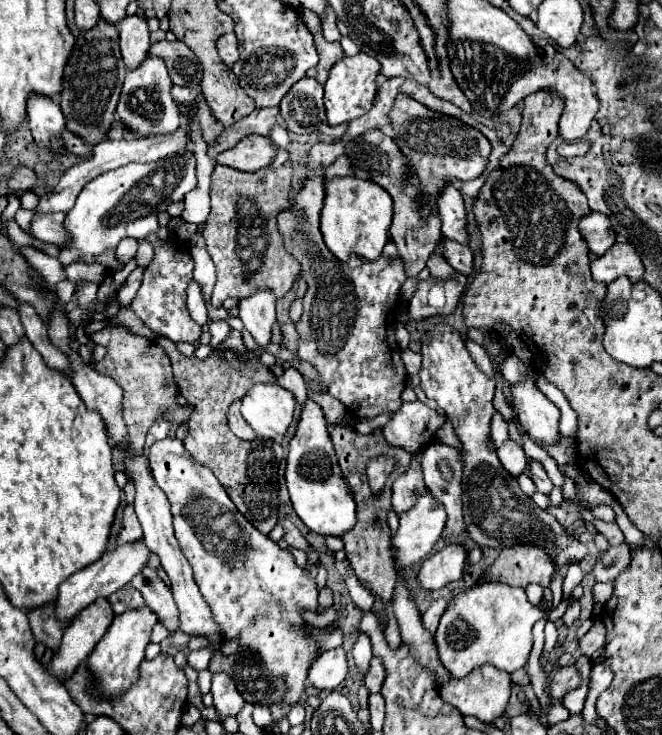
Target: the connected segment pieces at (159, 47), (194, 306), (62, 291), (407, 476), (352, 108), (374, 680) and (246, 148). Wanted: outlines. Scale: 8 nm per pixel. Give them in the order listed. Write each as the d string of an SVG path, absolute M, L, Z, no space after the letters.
M182 41L152 43L148 55L158 55L164 59L174 85L184 85L184 87L200 85L202 81L200 61L196 61L196 55L192 53L192 49L188 49Z
M190 281L190 283L188 283L188 289L186 289L186 305L188 305L190 317L192 317L196 323L206 325L206 321L208 321L208 311L206 311L204 299L202 299L200 285L198 285L196 281Z
M64 279L64 281L60 281L60 283L56 285L56 297L58 297L58 301L60 301L62 305L66 305L66 303L72 301L74 287L76 287L76 285L74 285L72 281L68 281L68 279Z
M412 459L408 469L404 471L404 475L400 475L392 485L392 505L394 505L396 513L400 515L402 511L408 511L416 503L414 495L422 489L424 489L422 469L420 469L420 463L416 459Z
M358 53L352 57L342 57L332 69L330 69L330 77L324 85L326 93L324 93L324 105L326 105L326 117L330 125L338 125L338 123L348 123L352 119L362 117L364 113L370 111L374 95L376 95L376 77L380 73L380 63L374 57L368 57L366 53Z
M374 657L372 663L370 663L370 671L368 671L366 679L364 679L364 685L370 689L370 693L376 693L376 691L380 691L380 685L384 683L384 677L386 677L384 665L382 665L382 661L378 657Z
M248 135L236 147L220 153L216 163L240 169L240 171L256 171L268 167L276 159L276 145L270 137L264 135Z

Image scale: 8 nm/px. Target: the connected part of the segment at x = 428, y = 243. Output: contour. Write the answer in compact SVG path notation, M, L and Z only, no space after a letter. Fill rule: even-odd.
M370 129L364 135L360 135L354 141L348 141L344 145L344 153L348 155L352 163L352 171L358 179L368 179L378 185L382 185L394 199L394 221L390 227L392 241L398 247L398 255L404 261L406 277L408 279L418 279L418 273L424 269L428 257L432 255L434 247L442 241L440 233L440 217L430 217L428 221L422 219L420 215L420 189L416 183L416 177L406 177L406 159L400 153L398 145L394 143L392 137L384 135L380 129Z

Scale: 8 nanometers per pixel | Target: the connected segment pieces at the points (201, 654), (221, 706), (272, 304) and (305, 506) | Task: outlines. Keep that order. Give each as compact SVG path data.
M210 643L210 647L200 649L200 651L190 651L190 655L188 655L188 663L190 663L196 671L208 669L208 665L210 665L210 661L212 661L212 651L220 649L220 643Z
M228 673L212 675L212 695L214 707L218 709L220 715L236 715L244 705L244 699L238 693L232 677L228 677Z
M268 289L256 291L252 297L240 301L238 317L244 329L254 337L258 349L266 349L272 337L272 325L276 323L276 297Z
M308 399L304 403L296 435L290 441L286 485L288 485L290 501L292 501L296 515L302 519L302 523L310 531L326 535L326 537L328 535L342 537L356 523L356 503L340 471L338 459L334 455L334 445L332 445L332 439L328 437L326 425L328 421L322 413L322 407L314 403L312 399Z

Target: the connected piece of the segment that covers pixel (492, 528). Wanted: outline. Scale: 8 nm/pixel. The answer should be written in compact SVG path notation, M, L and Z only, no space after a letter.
M438 325L428 341L428 335L422 339L422 369L420 389L438 403L444 415L452 421L454 433L460 439L460 459L464 463L462 477L462 513L468 535L480 547L512 547L522 543L532 543L552 557L555 572L550 589L553 592L553 605L548 608L544 617L537 621L532 629L533 647L525 666L530 676L530 683L542 708L545 710L555 699L545 693L546 674L539 664L544 647L544 628L548 621L548 613L554 610L562 600L564 576L561 567L568 563L578 563L586 555L586 545L566 533L566 529L546 511L540 509L532 497L522 493L518 481L500 465L496 457L496 447L490 435L490 421L498 413L494 407L494 391L496 383L488 379L468 355L460 333L448 325Z

